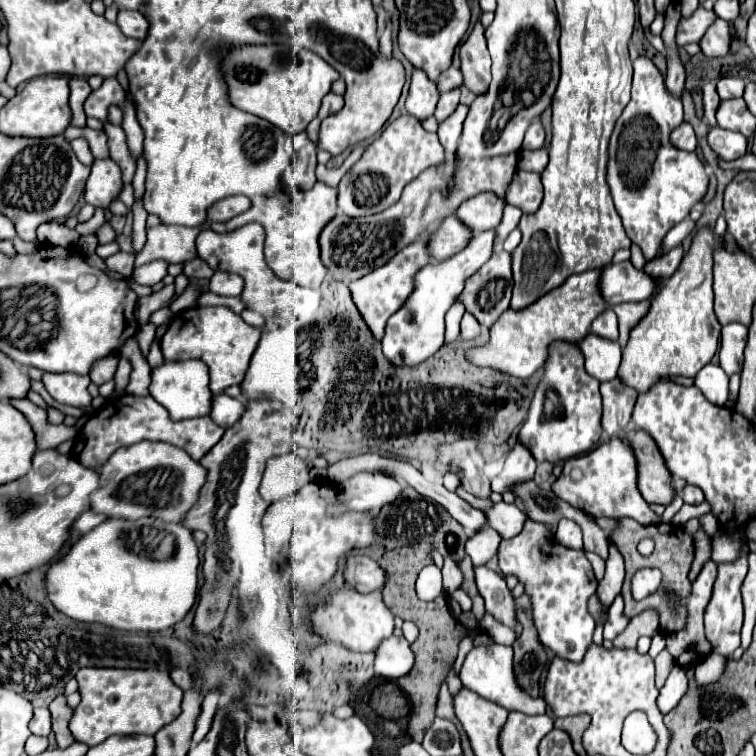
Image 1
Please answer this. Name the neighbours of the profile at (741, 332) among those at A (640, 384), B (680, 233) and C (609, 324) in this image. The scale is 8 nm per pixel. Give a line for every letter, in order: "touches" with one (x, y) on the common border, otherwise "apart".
A: touches (719, 338)
B: apart
C: apart

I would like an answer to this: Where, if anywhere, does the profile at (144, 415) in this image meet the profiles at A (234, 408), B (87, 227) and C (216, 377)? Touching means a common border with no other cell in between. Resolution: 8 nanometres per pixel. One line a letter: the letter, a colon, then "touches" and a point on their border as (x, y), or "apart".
A: touches (215, 422)
B: apart
C: apart

